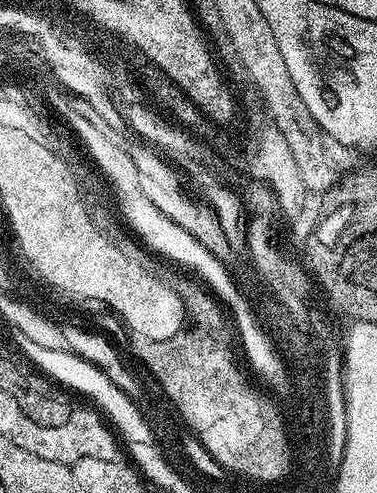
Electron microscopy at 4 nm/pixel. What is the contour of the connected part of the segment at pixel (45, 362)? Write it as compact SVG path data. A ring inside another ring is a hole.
M17 336L19 344L23 349L31 354L30 363L42 374L54 380L60 387L92 398L92 405L110 422L110 425L124 438L134 438L135 440L145 440L137 444L155 444L153 439L153 430L150 423L144 420L137 403L132 397L118 388L117 384L110 380L102 369L97 365L86 361L69 350L59 347L51 348L45 342L31 344L23 336Z

